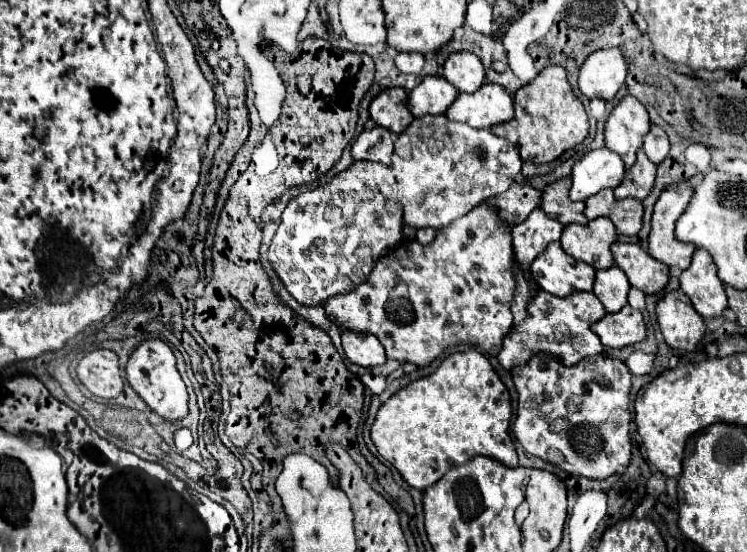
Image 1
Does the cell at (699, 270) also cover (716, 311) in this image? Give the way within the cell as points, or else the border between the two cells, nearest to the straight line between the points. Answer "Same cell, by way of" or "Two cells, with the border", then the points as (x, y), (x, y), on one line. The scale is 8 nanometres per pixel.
Same cell, by way of (712, 302), (717, 309)

